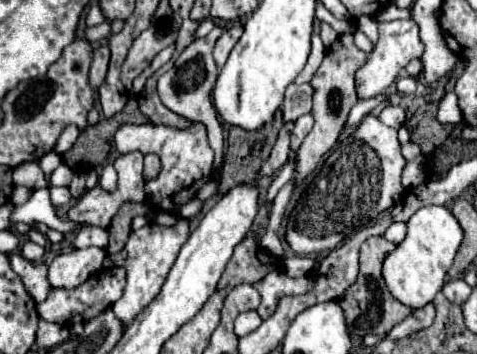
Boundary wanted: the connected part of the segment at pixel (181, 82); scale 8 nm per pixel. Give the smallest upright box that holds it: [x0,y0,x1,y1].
[159,27,223,175]

